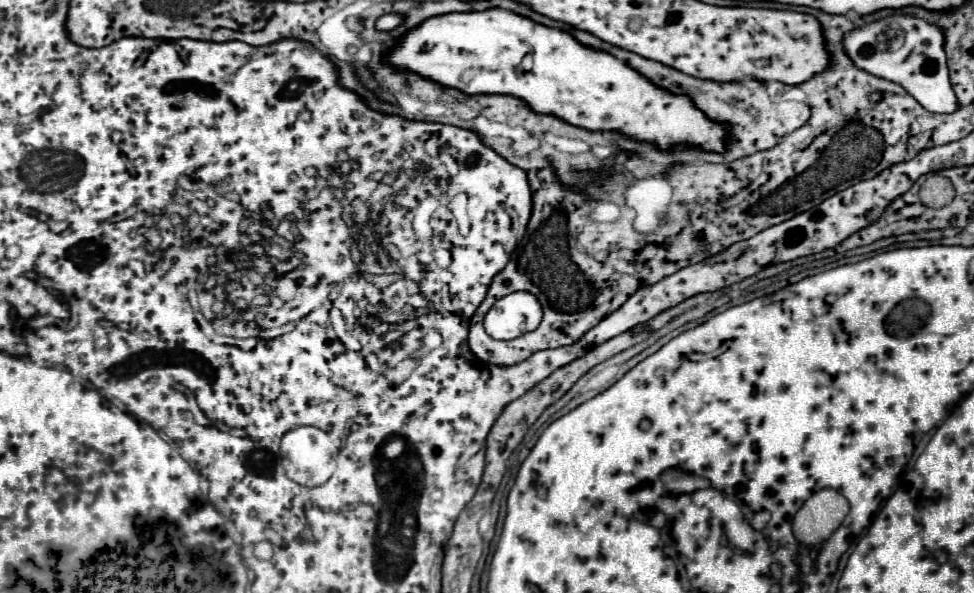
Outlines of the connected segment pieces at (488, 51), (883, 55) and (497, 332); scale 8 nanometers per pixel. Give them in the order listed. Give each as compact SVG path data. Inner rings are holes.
M491 8L485 12L455 12L447 16L435 16L419 24L407 32L401 42L387 54L385 58L395 68L411 68L411 72L419 72L429 80L435 80L449 88L459 88L467 94L511 94L527 100L535 112L547 112L587 130L617 130L625 136L639 136L639 140L647 140L659 144L659 148L667 148L667 144L675 144L675 140L691 140L691 144L703 144L703 148L723 148L723 136L719 136L719 128L711 128L695 108L691 108L691 100L687 96L675 96L667 90L655 88L649 80L643 80L639 72L629 68L619 58L587 48L579 44L567 32L559 32L555 28L547 28L519 16L515 12L507 12L501 8ZM533 52L533 72L523 72L519 68L521 60Z
M893 14L843 36L845 54L857 68L901 84L929 112L955 112L955 94L951 92L943 44L945 36L939 26L909 14Z
M513 292L495 302L485 316L485 330L495 340L513 340L539 326L543 318L541 302L535 294Z

